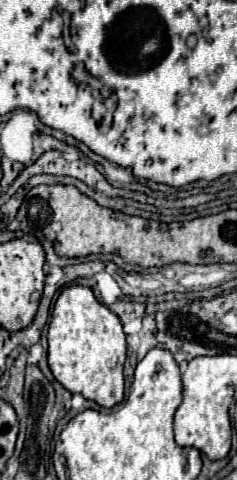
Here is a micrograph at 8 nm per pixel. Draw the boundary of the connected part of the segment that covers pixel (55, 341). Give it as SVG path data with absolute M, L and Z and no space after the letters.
M64 287L48 325L48 365L56 381L70 393L80 393L102 407L114 407L124 399L124 359L126 339L120 319L94 297L90 287Z

